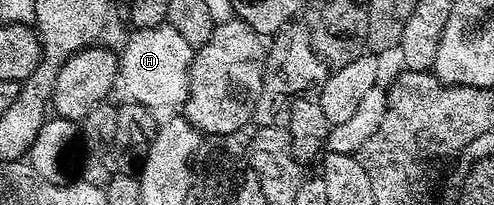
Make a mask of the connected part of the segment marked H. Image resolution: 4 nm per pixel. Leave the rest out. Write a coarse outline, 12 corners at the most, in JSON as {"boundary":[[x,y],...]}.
{"boundary":[[170,26],[133,30],[121,88],[148,107],[188,98],[194,48]]}

